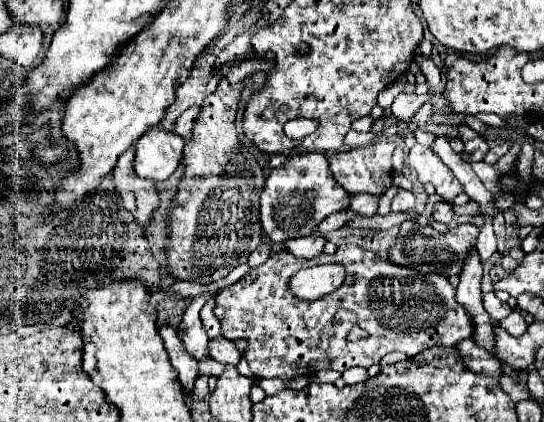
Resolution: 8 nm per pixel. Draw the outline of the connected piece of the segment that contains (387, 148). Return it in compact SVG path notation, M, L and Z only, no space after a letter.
M377 141L365 147L355 147L349 151L335 153L329 157L331 175L343 189L347 189L347 193L371 193L381 197L393 185L393 167L391 167L393 149L395 149L393 143Z

